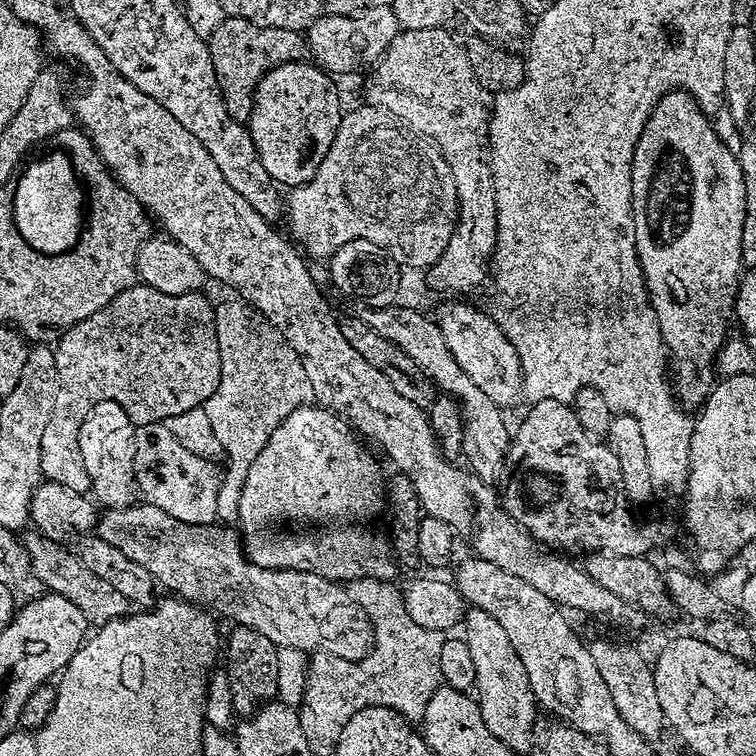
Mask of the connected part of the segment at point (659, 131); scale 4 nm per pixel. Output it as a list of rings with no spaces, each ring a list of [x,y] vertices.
[[[668,92],[654,106],[632,155],[632,217],[634,218],[634,238],[636,253],[640,259],[640,269],[644,271],[644,285],[648,287],[648,301],[656,311],[656,326],[660,330],[663,347],[672,351],[672,356],[680,364],[688,368],[712,368],[717,356],[720,355],[725,340],[729,339],[728,319],[731,321],[736,306],[736,289],[740,287],[742,275],[742,226],[746,218],[746,186],[742,178],[740,161],[737,153],[732,152],[720,141],[718,133],[712,129],[707,115],[701,112],[693,96],[686,92]]]

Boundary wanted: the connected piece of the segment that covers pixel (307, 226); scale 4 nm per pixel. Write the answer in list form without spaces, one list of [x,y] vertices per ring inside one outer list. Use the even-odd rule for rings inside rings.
[[[367,103],[361,107],[341,115],[334,142],[326,158],[322,158],[318,174],[314,174],[310,183],[301,184],[287,193],[286,216],[288,212],[291,239],[309,257],[323,258],[331,258],[338,249],[346,246],[346,242],[374,242],[374,246],[388,253],[401,269],[427,270],[438,262],[442,250],[446,250],[446,242],[450,242],[452,236],[457,199],[450,166],[431,140],[402,126],[386,110]]]

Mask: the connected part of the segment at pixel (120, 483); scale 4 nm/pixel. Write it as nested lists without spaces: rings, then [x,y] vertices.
[[[113,400],[98,402],[80,423],[78,460],[79,463],[80,460],[84,463],[84,472],[88,475],[89,482],[92,483],[91,495],[101,505],[104,503],[104,506],[120,506],[137,495],[134,483],[136,427],[137,425],[133,424],[126,414],[126,410],[122,410],[122,406]]]

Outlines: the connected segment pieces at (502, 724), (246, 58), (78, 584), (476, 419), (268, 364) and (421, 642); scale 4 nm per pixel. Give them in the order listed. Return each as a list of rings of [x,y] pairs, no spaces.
[[[469,607],[462,621],[462,639],[470,646],[470,654],[474,661],[474,678],[476,687],[474,699],[482,710],[482,722],[486,722],[486,730],[498,738],[513,753],[528,752],[532,748],[532,731],[536,728],[536,712],[538,705],[530,690],[530,678],[526,678],[526,668],[518,654],[514,654],[514,646],[510,646],[510,634],[490,618],[481,608]]]
[[[229,16],[222,21],[218,30],[207,37],[207,42],[226,110],[232,120],[241,122],[247,122],[250,118],[256,87],[270,68],[276,68],[280,64],[304,62],[310,56],[308,41],[301,33],[281,28],[260,28],[254,22],[237,16]]]
[[[28,530],[23,533],[22,543],[32,560],[32,573],[42,581],[45,589],[53,596],[61,596],[74,602],[74,606],[78,606],[78,610],[82,610],[86,622],[93,629],[98,629],[111,620],[117,620],[129,611],[130,602],[127,598],[118,594],[118,590],[114,590],[114,586],[110,586],[110,582],[106,582],[102,578],[98,578],[98,574],[86,570],[86,566],[82,566],[82,562],[78,562],[78,558],[74,558],[74,554],[70,554],[70,550],[58,546],[58,542],[50,542],[50,538],[40,535],[35,530]]]
[[[400,307],[371,309],[366,316],[368,327],[386,342],[398,346],[402,354],[410,354],[410,358],[414,358],[414,366],[418,366],[418,370],[422,370],[425,376],[430,377],[443,395],[455,397],[459,401],[464,423],[463,459],[468,459],[473,477],[476,475],[484,480],[494,479],[500,471],[505,471],[504,459],[510,443],[510,428],[508,432],[508,424],[500,413],[503,412],[501,407],[490,402],[490,398],[486,398],[486,394],[482,394],[482,390],[478,390],[478,386],[474,386],[474,382],[466,378],[458,362],[454,362],[454,354],[450,354],[450,346],[446,346],[439,323],[436,323],[433,317],[431,320],[430,317],[423,316],[416,308]]]
[[[231,298],[215,305],[216,337],[220,351],[220,381],[214,394],[202,405],[206,416],[213,427],[213,434],[222,444],[224,460],[228,470],[223,473],[218,490],[216,519],[221,525],[232,526],[240,519],[238,502],[242,498],[242,486],[246,482],[246,474],[258,458],[258,454],[275,430],[288,416],[300,408],[311,405],[314,397],[310,378],[306,378],[306,370],[294,354],[294,350],[282,338],[282,334],[274,325],[268,323],[254,308],[248,307],[243,300]]]
[[[372,582],[364,593],[359,593],[360,605],[372,619],[374,642],[372,655],[364,660],[339,660],[336,656],[316,654],[311,657],[308,665],[308,685],[304,688],[304,700],[298,706],[302,734],[306,734],[306,742],[313,746],[324,744],[328,754],[335,753],[338,742],[342,738],[342,730],[354,714],[367,708],[389,708],[409,722],[423,721],[426,706],[436,689],[441,687],[440,659],[442,646],[446,639],[445,633],[430,632],[415,624],[404,608],[404,597],[401,589],[392,584]]]

